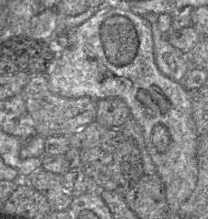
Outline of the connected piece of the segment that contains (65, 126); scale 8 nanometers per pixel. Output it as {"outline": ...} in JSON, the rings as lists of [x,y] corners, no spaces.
{"outline":[[[47,73],[29,76],[22,91],[33,133],[42,137],[69,136],[96,118],[96,101],[90,97],[66,98],[53,93],[48,84]]]}

